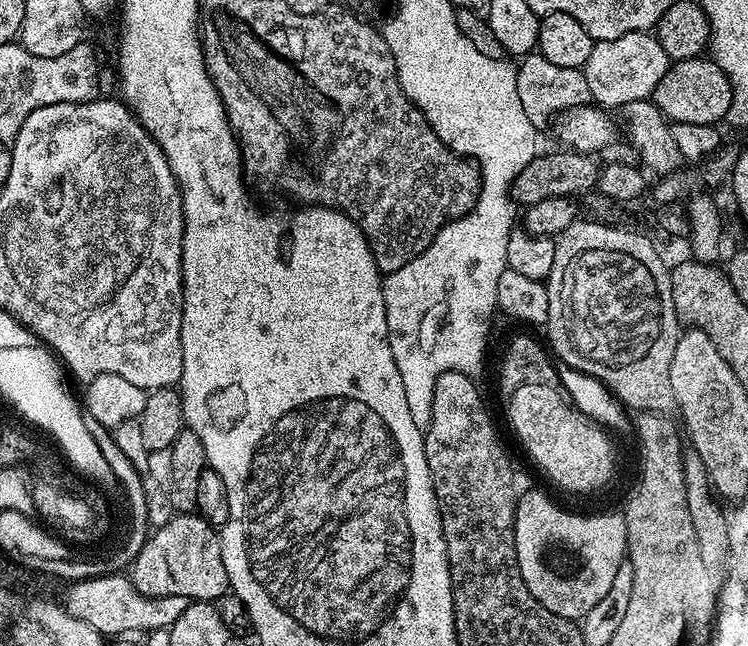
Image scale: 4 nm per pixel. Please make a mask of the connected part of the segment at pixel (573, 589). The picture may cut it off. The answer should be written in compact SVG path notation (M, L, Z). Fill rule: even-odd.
M528 492L525 496L523 493L516 501L514 546L518 554L518 570L522 574L522 582L526 582L526 586L530 590L530 594L534 594L536 601L542 606L546 606L546 610L550 610L550 614L558 614L567 620L579 622L584 619L586 610L590 610L600 599L602 599L602 597L604 597L606 590L610 590L610 585L614 583L614 574L618 574L618 566L625 563L626 553L628 551L628 543L626 542L626 522L619 511L604 512L601 516L579 516L576 512L567 512L566 509L559 508L559 506L544 492Z

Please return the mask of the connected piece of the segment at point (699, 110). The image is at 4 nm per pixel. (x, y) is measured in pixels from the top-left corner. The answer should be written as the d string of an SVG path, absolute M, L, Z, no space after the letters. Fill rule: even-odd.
M699 55L689 60L677 60L669 66L662 82L658 82L652 92L651 99L672 124L719 125L732 105L732 84L714 61Z

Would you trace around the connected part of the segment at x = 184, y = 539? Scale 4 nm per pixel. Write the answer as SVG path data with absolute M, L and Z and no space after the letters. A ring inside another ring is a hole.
M181 512L172 514L172 517L161 526L160 529L153 531L147 537L144 545L132 560L130 565L130 579L134 587L143 596L187 596L196 598L203 588L212 588L211 595L218 597L224 592L229 591L228 575L226 566L222 562L222 546L220 537L215 527L211 528L200 514Z

